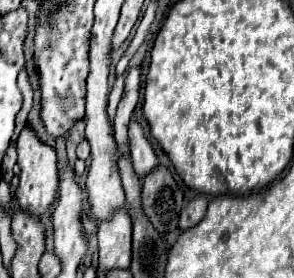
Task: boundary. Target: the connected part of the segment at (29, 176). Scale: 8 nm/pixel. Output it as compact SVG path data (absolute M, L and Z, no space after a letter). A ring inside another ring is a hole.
M25 127L19 135L17 143L17 165L21 167L19 175L19 187L17 187L17 205L19 209L31 213L33 217L45 215L51 205L55 203L57 197L57 183L59 183L59 173L57 173L57 153L55 149L43 145L37 135Z

